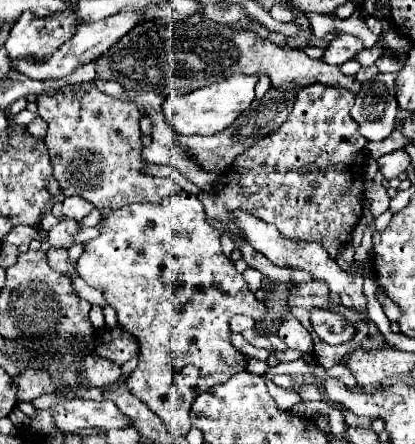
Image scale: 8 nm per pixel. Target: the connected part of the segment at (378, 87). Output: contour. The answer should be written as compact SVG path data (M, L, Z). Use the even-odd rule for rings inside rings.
M378 74L374 80L362 86L362 92L356 94L356 102L350 110L350 116L358 122L360 134L366 136L368 140L384 140L396 128L398 104L394 96L394 80L396 80L396 74Z

